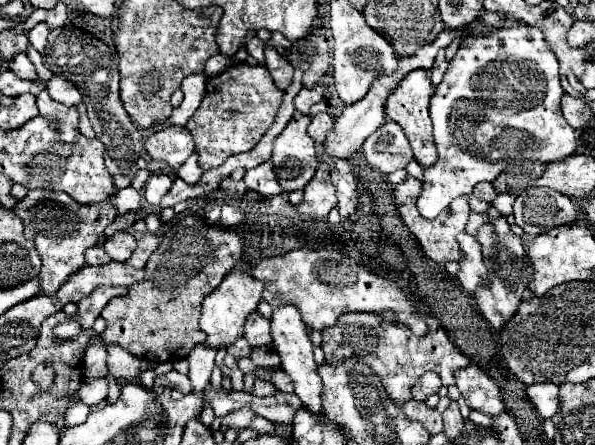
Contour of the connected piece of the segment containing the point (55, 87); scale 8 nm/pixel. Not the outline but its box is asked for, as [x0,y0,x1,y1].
[45,76,81,106]

